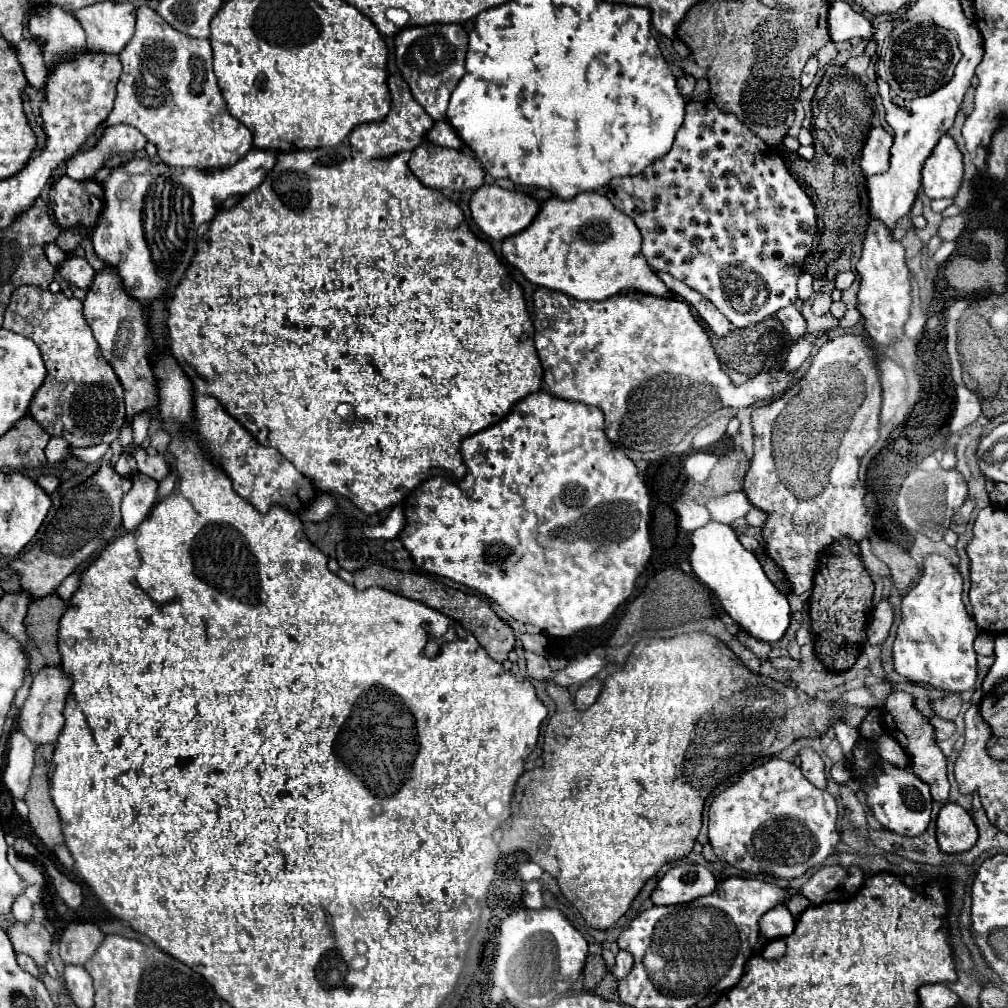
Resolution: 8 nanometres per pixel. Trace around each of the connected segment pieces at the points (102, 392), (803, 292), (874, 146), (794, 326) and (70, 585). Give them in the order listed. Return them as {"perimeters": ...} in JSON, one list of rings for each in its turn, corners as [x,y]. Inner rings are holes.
{"perimeters":[[[[23,285],[10,298],[4,312],[4,328],[30,338],[42,352],[46,378],[32,398],[32,418],[52,436],[66,438],[74,448],[88,448],[102,442],[112,444],[126,422],[124,390],[112,366],[100,354],[100,346],[84,318],[82,302],[66,298],[62,292],[54,294],[49,289]]],[[[802,272],[798,278],[798,298],[808,300],[812,296],[812,276],[808,272]]],[[[872,128],[862,150],[860,160],[862,172],[866,176],[886,172],[890,160],[890,148],[892,148],[892,136],[884,128]]],[[[788,306],[788,308],[780,310],[780,312],[776,312],[776,318],[782,322],[782,326],[784,326],[790,342],[798,342],[798,340],[802,340],[808,334],[806,320],[796,310],[796,306]]],[[[70,574],[70,576],[56,588],[56,594],[58,594],[64,602],[68,602],[68,600],[72,598],[72,594],[76,592],[76,588],[78,588],[78,576],[80,576],[80,574]]]]}

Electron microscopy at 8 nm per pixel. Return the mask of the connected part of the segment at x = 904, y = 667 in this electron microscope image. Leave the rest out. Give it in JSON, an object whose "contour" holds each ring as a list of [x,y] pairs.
{"contour":[[[928,554],[918,582],[902,596],[902,622],[892,648],[894,670],[910,682],[930,684],[946,692],[972,690],[976,680],[976,652],[972,642],[976,636],[976,624],[962,602],[960,572],[948,558]]]}

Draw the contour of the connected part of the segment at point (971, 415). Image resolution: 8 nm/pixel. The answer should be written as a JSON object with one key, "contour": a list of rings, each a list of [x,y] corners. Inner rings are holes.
{"contour":[[[956,386],[956,412],[954,418],[950,420],[950,430],[962,432],[964,428],[976,422],[980,412],[982,412],[982,404],[978,396],[966,386]]]}

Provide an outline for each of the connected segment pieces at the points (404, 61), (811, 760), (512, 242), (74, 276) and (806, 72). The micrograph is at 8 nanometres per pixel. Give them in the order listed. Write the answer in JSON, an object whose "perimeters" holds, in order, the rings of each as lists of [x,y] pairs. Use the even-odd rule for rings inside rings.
{"perimeters":[[[[428,24],[428,26],[404,26],[396,38],[396,66],[402,78],[408,82],[414,100],[428,112],[432,120],[444,120],[448,98],[456,82],[464,76],[464,54],[468,46],[468,34],[460,24]]],[[[804,748],[800,752],[800,768],[802,768],[802,774],[816,786],[816,788],[826,788],[826,774],[824,774],[824,762],[822,758],[812,750],[812,748]]],[[[592,192],[592,194],[578,194],[576,198],[568,202],[560,198],[546,200],[526,230],[502,242],[502,258],[514,268],[518,268],[524,274],[524,278],[530,280],[532,284],[544,286],[556,292],[564,292],[576,300],[598,302],[618,294],[620,290],[638,290],[644,294],[670,298],[672,296],[670,290],[664,286],[658,274],[648,266],[640,246],[642,246],[640,230],[636,228],[632,218],[628,218],[624,212],[614,208],[604,194]]],[[[80,256],[66,258],[64,262],[60,262],[60,266],[56,270],[66,282],[70,282],[72,286],[78,286],[78,288],[88,288],[94,278],[94,268],[86,262],[86,258],[80,258]]],[[[812,56],[812,58],[806,62],[804,70],[802,70],[802,88],[808,88],[808,86],[812,84],[816,70],[818,70],[818,58]]]]}

